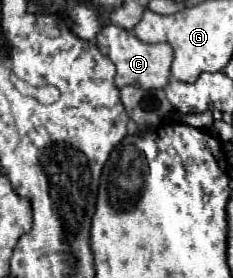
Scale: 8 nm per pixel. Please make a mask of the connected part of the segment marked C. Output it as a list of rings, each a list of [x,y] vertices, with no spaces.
[[[106,25],[96,37],[96,45],[102,55],[110,57],[116,65],[116,87],[122,89],[126,85],[140,85],[142,89],[162,89],[170,79],[170,63],[174,59],[172,47],[168,43],[142,43],[130,31],[118,25]]]

